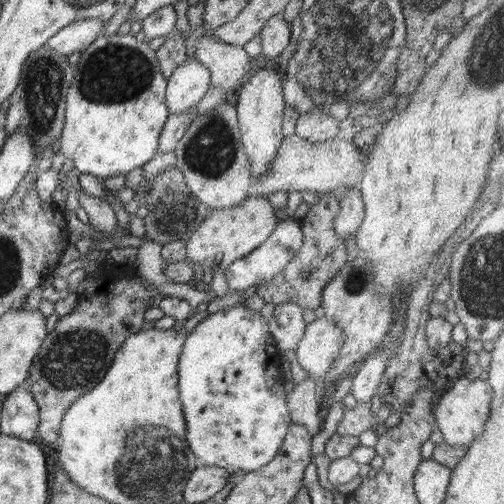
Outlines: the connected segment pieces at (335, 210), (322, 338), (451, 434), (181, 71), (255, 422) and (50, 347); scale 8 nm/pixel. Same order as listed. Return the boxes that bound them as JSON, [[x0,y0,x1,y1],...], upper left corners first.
[[257,193,347,309],[295,317,345,378],[434,375,492,447],[166,59,211,115],[178,305,292,473],[29,263,164,445]]

